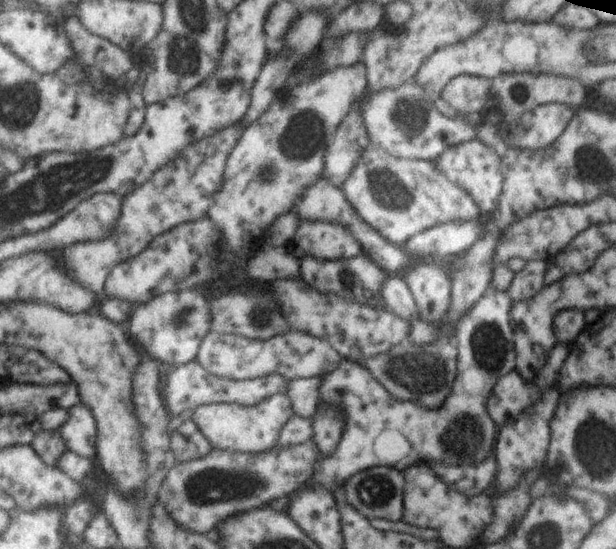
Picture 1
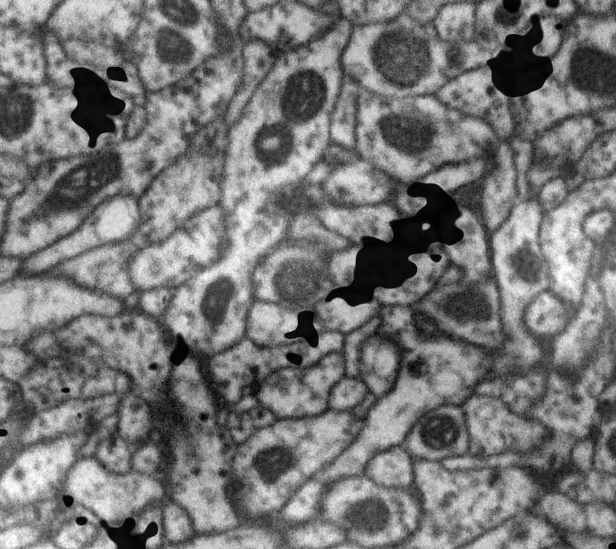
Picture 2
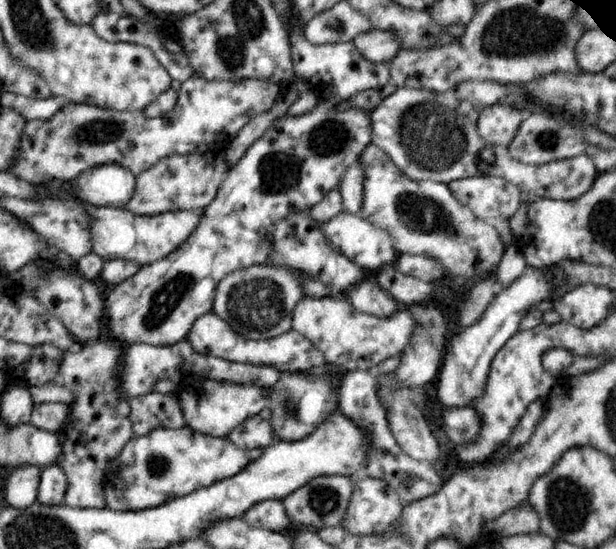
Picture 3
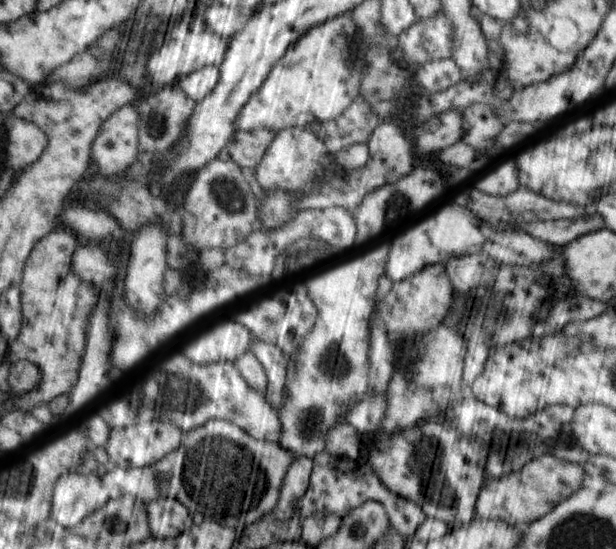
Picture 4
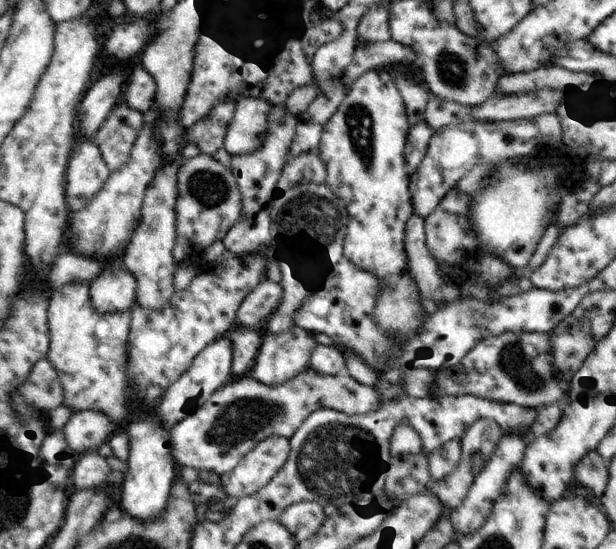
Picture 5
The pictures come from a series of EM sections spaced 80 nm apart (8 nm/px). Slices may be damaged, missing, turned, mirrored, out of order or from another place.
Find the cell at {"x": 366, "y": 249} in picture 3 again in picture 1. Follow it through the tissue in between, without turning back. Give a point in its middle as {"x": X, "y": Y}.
{"x": 325, "y": 240}

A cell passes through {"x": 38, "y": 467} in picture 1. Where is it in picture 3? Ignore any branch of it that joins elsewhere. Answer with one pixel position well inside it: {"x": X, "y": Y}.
{"x": 25, "y": 443}

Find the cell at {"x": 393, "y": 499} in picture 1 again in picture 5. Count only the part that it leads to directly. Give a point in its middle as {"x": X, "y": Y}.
{"x": 118, "y": 138}

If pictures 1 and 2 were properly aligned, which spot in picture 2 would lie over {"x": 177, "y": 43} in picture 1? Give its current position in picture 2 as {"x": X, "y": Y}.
{"x": 158, "y": 30}

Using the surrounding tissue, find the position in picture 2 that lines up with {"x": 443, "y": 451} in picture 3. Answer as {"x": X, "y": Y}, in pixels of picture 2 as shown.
{"x": 530, "y": 345}

